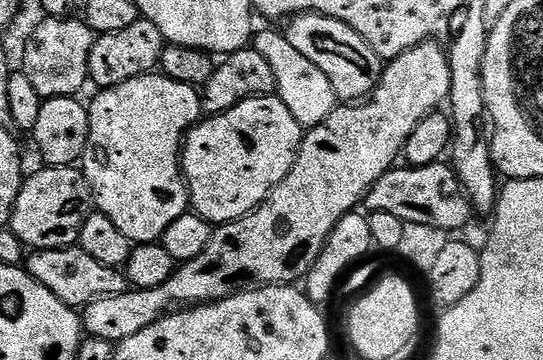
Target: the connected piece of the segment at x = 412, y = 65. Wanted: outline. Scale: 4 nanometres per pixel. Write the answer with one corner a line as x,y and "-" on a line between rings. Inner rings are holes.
429,40
402,52
402,56
391,59
381,69
380,82
372,91
370,100
361,101
359,104
337,105
321,126
311,127
305,133
294,168
290,168
286,180
275,186
266,201
257,210
251,210
245,218
217,225
210,236
210,244
206,244
206,252
202,252
202,256
194,256
194,260
177,265
172,278
166,280
166,284
149,290
130,288
125,294
99,298
83,307
83,333
119,344
134,336
134,332
150,328
150,324
177,308
217,302
231,294
239,294
241,290
251,290
257,286
296,284
299,283
299,278
300,281
307,279
310,268
318,260
338,220
353,213
363,203
364,195
378,180
378,176
397,165
410,132
414,132
414,128
418,128
418,124
426,120
426,116
439,111
447,103
450,92
450,64
445,47
440,45
439,41

